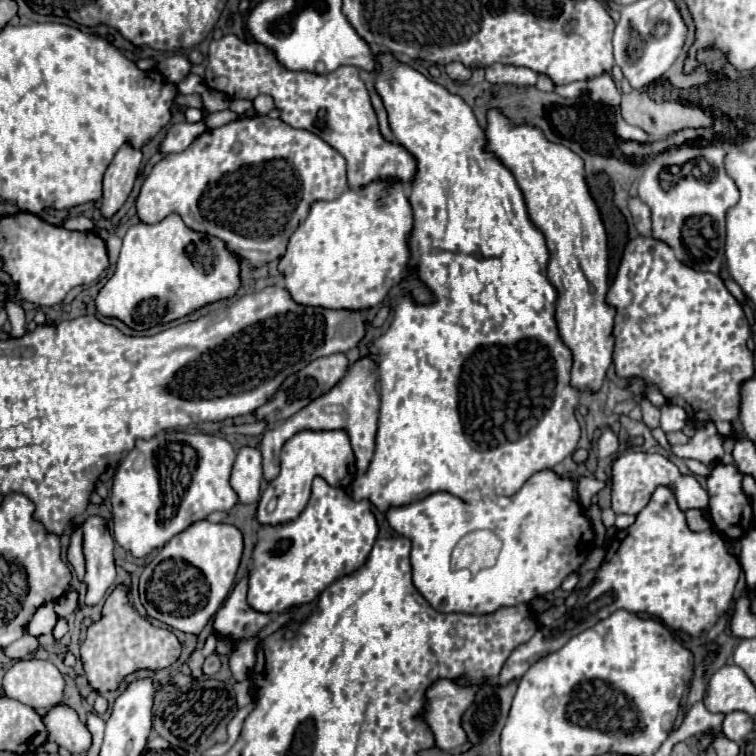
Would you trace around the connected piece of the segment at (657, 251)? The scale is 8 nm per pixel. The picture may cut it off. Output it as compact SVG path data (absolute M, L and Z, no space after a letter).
M636 237L624 249L616 279L608 291L608 303L616 307L614 365L618 377L640 377L646 383L654 383L668 403L684 407L692 421L712 421L722 435L730 435L732 423L738 419L740 385L754 377L754 359L748 349L748 319L724 281L718 275L682 265L666 243L652 237Z

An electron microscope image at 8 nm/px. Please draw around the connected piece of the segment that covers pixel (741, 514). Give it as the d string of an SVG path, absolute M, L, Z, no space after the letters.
M718 463L708 477L708 495L714 529L728 539L740 539L752 525L752 503L742 491L740 471Z

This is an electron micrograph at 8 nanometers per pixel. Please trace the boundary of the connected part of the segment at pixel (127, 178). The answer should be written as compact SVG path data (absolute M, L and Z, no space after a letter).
M124 143L116 157L112 159L106 175L104 175L104 199L102 199L102 215L112 217L128 199L138 171L142 167L142 151L134 149L130 143Z

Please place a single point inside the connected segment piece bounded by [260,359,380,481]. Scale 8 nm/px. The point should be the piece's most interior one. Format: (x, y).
(353, 405)

